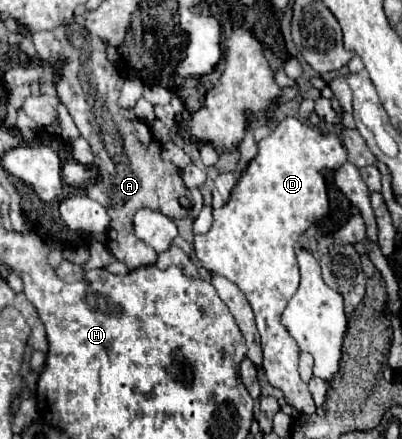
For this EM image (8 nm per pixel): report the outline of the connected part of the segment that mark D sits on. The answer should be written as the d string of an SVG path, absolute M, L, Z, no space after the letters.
M297 117L283 119L275 131L259 141L259 153L257 157L247 165L245 173L237 181L231 199L221 207L213 211L213 225L205 235L195 235L195 255L201 261L205 269L211 273L221 273L229 281L235 281L239 289L245 293L247 301L251 303L251 309L255 313L257 329L261 335L261 347L263 347L263 367L267 373L267 379L273 387L281 389L285 395L285 401L291 403L299 413L311 415L315 413L315 403L311 403L311 393L307 385L301 381L297 365L299 365L299 345L289 335L285 325L281 323L281 313L287 307L289 299L295 295L299 287L299 265L295 259L295 243L297 237L307 231L309 225L319 221L327 209L327 187L323 169L339 169L347 161L347 151L335 133L335 129L329 129L323 133L319 127L307 125L305 121Z

